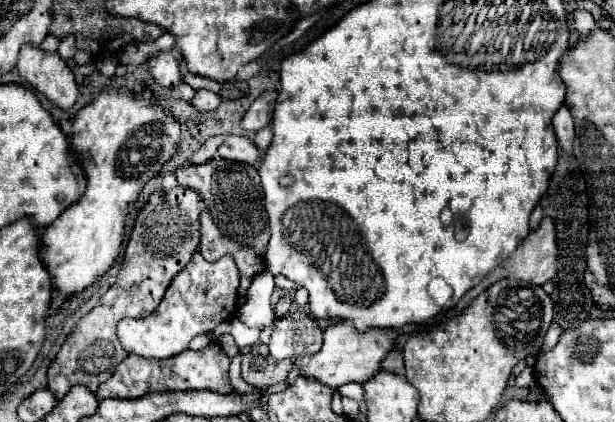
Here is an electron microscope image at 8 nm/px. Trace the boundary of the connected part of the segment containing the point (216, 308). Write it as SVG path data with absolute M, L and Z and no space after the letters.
M196 252L190 264L180 274L176 274L156 312L140 320L122 320L118 324L118 338L122 348L126 352L154 360L164 360L184 352L196 334L214 330L236 312L238 282L240 276L234 260L224 256L216 262L206 262L200 252Z

